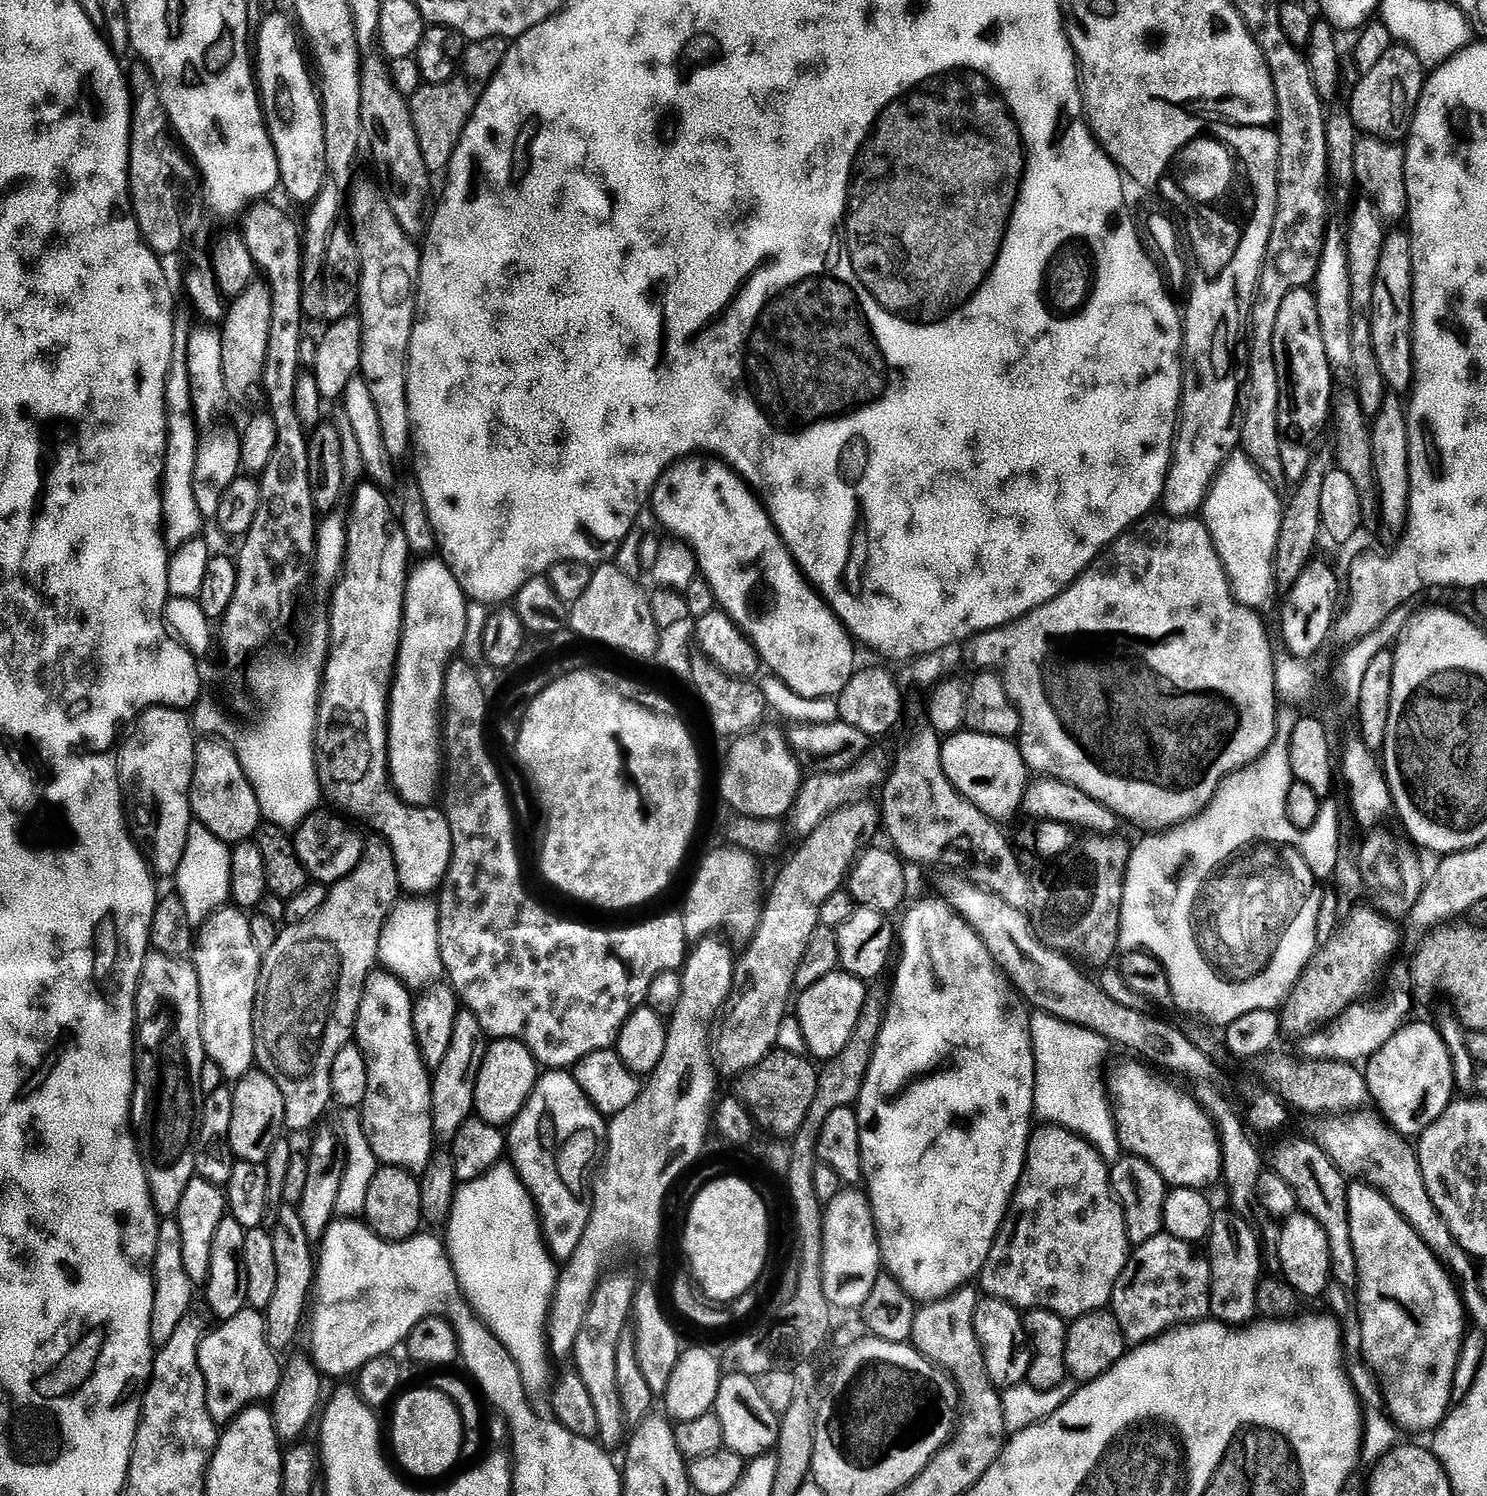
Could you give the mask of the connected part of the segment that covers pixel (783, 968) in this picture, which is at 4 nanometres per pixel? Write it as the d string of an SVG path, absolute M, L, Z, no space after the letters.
M845 803L830 816L823 817L820 824L808 836L808 841L793 854L785 864L784 869L776 876L772 884L772 893L767 893L762 904L760 925L756 928L751 940L747 941L744 957L737 959L734 964L734 979L730 1003L722 1016L722 1023L718 1028L718 1035L714 1040L714 1056L718 1061L721 1073L736 1072L743 1074L759 1066L774 1049L780 1040L780 1027L784 1024L784 1015L789 1015L788 999L796 988L795 975L798 974L800 960L810 946L810 936L813 934L812 924L818 926L820 911L823 904L835 892L845 887L849 879L853 864L858 857L873 843L872 840L882 828L882 812L872 804Z

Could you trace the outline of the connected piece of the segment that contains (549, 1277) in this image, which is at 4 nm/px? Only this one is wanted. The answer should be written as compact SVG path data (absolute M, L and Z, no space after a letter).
M501 1162L484 1176L461 1183L455 1189L455 1199L447 1220L447 1252L452 1257L452 1265L465 1300L500 1339L502 1346L506 1346L518 1366L525 1389L529 1393L540 1392L544 1387L547 1389L550 1349L546 1329L548 1313L552 1307L552 1293L556 1291L558 1264L544 1242L544 1229L540 1226L540 1214L532 1195L520 1181L520 1175L511 1163Z

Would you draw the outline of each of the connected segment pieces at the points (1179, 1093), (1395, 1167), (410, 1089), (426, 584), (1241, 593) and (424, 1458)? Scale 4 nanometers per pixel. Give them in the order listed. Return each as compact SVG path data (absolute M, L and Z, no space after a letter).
M1128 1058L1125 1064L1120 1064L1113 1070L1112 1077L1107 1077L1106 1087L1116 1132L1123 1151L1150 1162L1150 1166L1154 1166L1154 1170L1158 1170L1158 1174L1162 1174L1162 1178L1167 1180L1169 1185L1207 1189L1207 1184L1219 1181L1222 1176L1220 1134L1199 1099L1183 1092L1178 1085L1171 1084L1167 1079L1171 1080L1167 1075L1153 1070L1147 1063L1136 1058Z
M1368 1110L1332 1114L1317 1120L1320 1121L1317 1122L1314 1133L1316 1145L1334 1161L1345 1177L1379 1188L1380 1193L1404 1215L1408 1225L1424 1239L1428 1249L1438 1257L1449 1273L1459 1278L1465 1272L1467 1262L1470 1262L1469 1254L1456 1241L1454 1234L1450 1234L1450 1226L1446 1226L1442 1214L1438 1214L1426 1190L1415 1147L1379 1115L1371 1116Z
M387 970L379 971L369 971L368 980L364 984L354 1037L368 1064L368 1089L362 1105L362 1127L367 1132L369 1146L381 1165L404 1168L407 1172L420 1174L428 1167L434 1155L431 1106L433 1077L420 1056L419 1042L416 1040L413 993L396 975Z
M424 558L419 561L420 565L411 569L408 585L406 586L406 594L404 595L404 625L402 626L402 638L400 639L400 656L396 659L396 675L392 681L392 695L388 701L388 774L390 783L397 796L406 804L412 805L413 808L426 808L433 803L432 800L437 799L438 785L442 780L442 705L444 702L444 679L446 678L446 670L448 663L457 655L456 652L467 641L467 606L469 599L461 592L456 585L454 574L444 561L439 558Z
M1237 450L1232 453L1231 458L1226 461L1216 475L1212 489L1206 493L1202 509L1203 522L1218 550L1218 558L1222 558L1224 572L1228 576L1228 581L1232 583L1232 592L1236 596L1237 602L1253 610L1263 609L1263 604L1272 596L1272 584L1274 588L1274 561L1282 519L1282 500L1280 504L1275 491L1277 492L1277 489L1269 483L1264 473L1252 463L1251 458Z
M428 1386L412 1388L409 1392L401 1391L395 1404L396 1409L392 1412L392 1448L396 1451L397 1462L410 1475L421 1476L424 1480L436 1480L446 1475L464 1452L464 1423L454 1402L450 1402L450 1398L446 1398L446 1394L439 1392L435 1386Z

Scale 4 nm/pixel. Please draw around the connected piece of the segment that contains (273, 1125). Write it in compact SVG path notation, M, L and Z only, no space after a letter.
M259 1070L247 1072L241 1080L235 1081L233 1088L236 1088L230 1092L233 1118L230 1119L226 1144L237 1161L245 1160L251 1164L264 1164L280 1132L285 1131L282 1090L278 1090L274 1078L270 1078L265 1072Z

